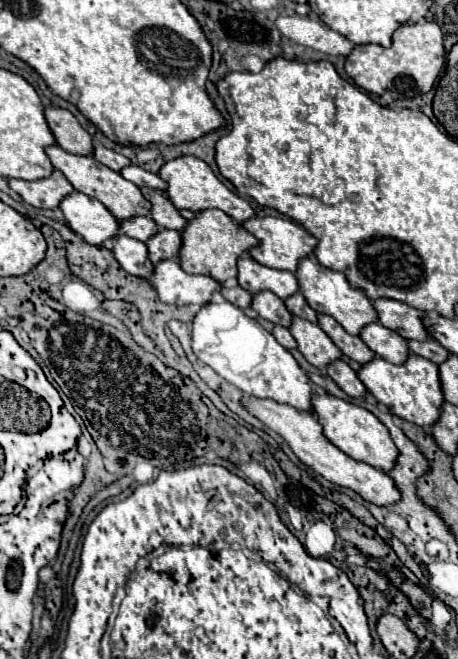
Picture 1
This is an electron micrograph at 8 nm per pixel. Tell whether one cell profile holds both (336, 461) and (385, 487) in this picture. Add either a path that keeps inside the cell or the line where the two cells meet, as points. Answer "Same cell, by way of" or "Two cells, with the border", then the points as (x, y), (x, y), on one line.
Same cell, by way of (357, 485)

